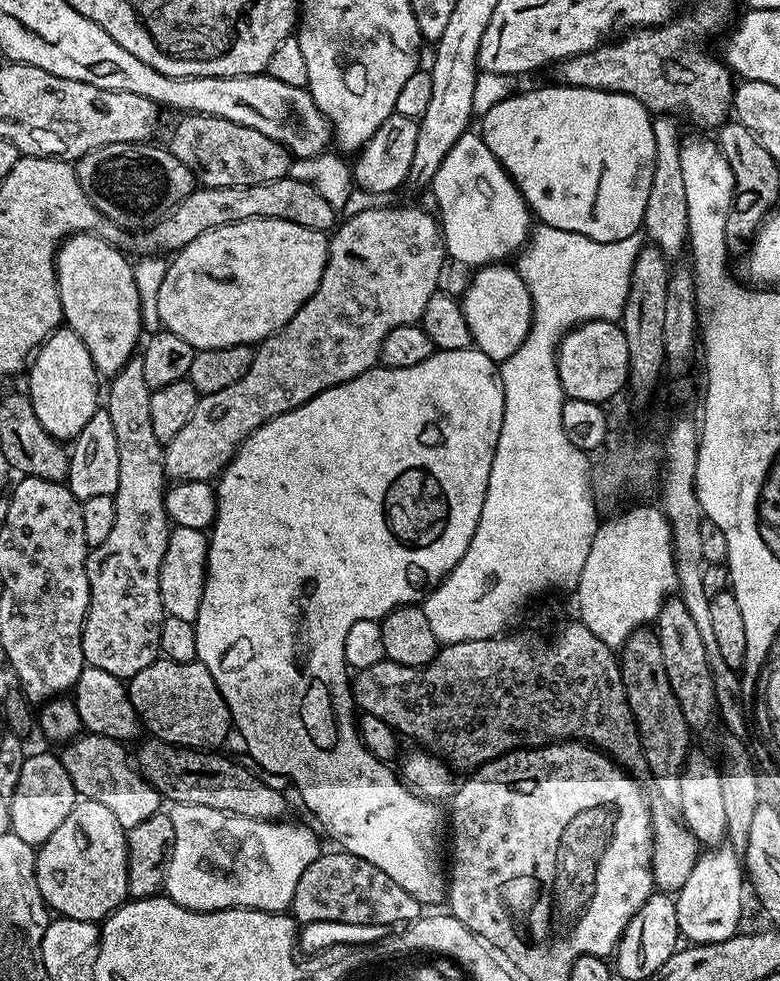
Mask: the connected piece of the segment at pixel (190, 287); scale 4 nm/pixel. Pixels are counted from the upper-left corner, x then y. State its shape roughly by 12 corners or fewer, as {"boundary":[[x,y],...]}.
{"boundary":[[239,220],[171,257],[167,331],[259,345],[318,290],[328,240]]}

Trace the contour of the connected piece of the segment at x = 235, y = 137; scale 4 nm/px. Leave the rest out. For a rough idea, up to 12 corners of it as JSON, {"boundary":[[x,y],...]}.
{"boundary":[[184,114],[166,147],[203,187],[288,176],[266,134]]}

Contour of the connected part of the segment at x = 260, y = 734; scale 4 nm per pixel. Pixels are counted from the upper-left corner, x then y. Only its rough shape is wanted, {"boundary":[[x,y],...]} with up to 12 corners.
{"boundary":[[476,347],[266,422],[215,481],[196,632],[257,769],[422,906],[446,816],[360,741],[354,622],[466,554]]}

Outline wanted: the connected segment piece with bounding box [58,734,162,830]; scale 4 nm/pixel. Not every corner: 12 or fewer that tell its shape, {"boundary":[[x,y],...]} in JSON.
{"boundary":[[81,734],[58,755],[77,797],[124,829],[161,811],[121,741]]}

